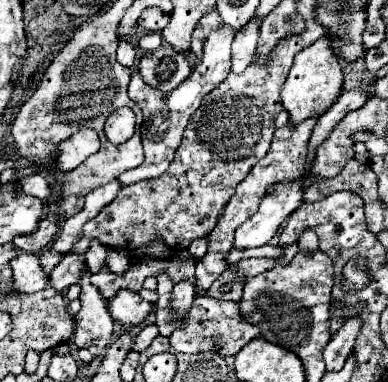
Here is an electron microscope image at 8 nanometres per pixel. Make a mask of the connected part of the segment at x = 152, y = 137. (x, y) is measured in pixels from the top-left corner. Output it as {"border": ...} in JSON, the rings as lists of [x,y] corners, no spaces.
{"border":[[[220,25],[220,27],[212,29],[208,39],[204,41],[204,53],[202,53],[200,63],[170,93],[160,93],[158,89],[152,89],[150,85],[146,85],[142,81],[140,71],[132,73],[130,87],[128,87],[128,97],[142,109],[142,115],[144,115],[144,121],[140,125],[140,135],[142,135],[142,145],[144,145],[144,151],[146,151],[146,159],[136,169],[124,171],[118,177],[120,185],[130,185],[130,183],[136,183],[136,181],[142,181],[142,179],[152,179],[152,177],[162,175],[168,169],[192,113],[198,109],[204,95],[210,93],[216,85],[220,85],[226,79],[226,75],[230,73],[230,43],[232,43],[232,37],[234,37],[234,29],[230,25]]]}

